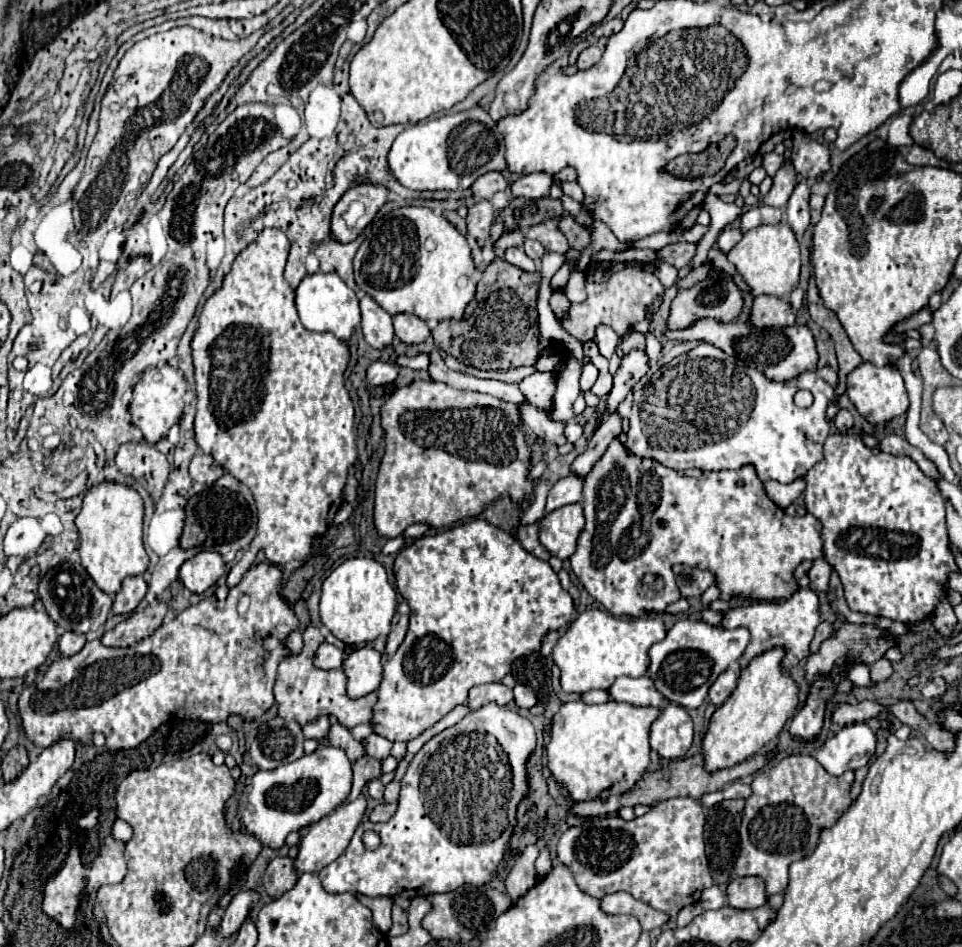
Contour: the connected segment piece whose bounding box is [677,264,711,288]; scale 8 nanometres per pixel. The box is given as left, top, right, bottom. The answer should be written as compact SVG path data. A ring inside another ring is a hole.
M705 264L705 266L701 266L701 268L695 268L695 270L687 272L677 284L679 284L679 288L689 288L689 286L697 284L701 278L707 278L709 274L711 274L711 266Z

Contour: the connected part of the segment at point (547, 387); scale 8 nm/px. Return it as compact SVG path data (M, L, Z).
M535 372L535 374L527 376L527 380L519 382L519 390L537 408L551 410L553 396L557 390L557 374L555 372Z

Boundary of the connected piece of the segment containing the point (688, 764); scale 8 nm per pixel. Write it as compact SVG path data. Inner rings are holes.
M697 752L695 756L691 758L681 758L681 760L673 760L669 762L667 766L663 766L661 770L657 772L647 772L641 782L637 782L637 786L633 786L633 790L621 794L621 796L613 796L611 804L605 802L605 806L599 806L599 814L597 816L607 816L609 812L615 814L619 812L623 806L629 806L629 808L635 808L637 804L645 804L645 806L655 806L663 800L671 800L671 798L679 798L679 796L689 796L689 798L695 798L699 800L703 794L707 792L717 792L717 790L723 790L725 784L737 780L737 778L745 778L745 776L751 776L755 774L757 770L761 770L765 764L769 762L769 754L757 754L741 764L735 764L731 768L723 768L723 770L717 770L717 772L707 772L705 770L705 758L703 758L703 752Z

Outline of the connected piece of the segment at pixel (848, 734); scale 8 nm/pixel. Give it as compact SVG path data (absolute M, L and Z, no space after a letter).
M855 722L827 738L813 756L829 774L839 776L845 770L867 766L869 758L875 754L875 746L877 734L865 722Z

